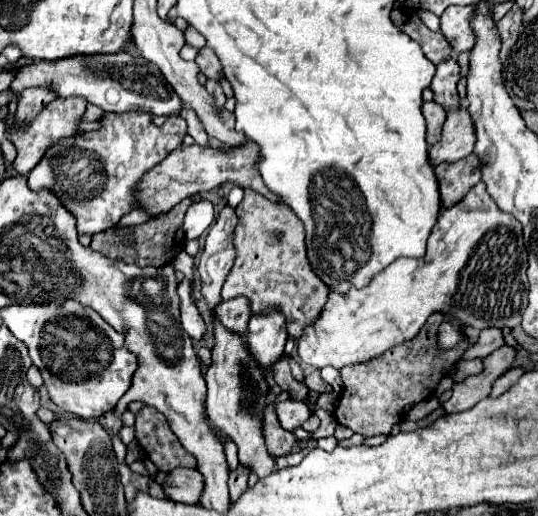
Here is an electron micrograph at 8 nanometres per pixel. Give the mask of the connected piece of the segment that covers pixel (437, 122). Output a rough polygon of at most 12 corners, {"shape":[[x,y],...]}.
{"shape":[[425,103],[421,111],[427,121],[427,143],[441,139],[447,117],[443,105]]}

